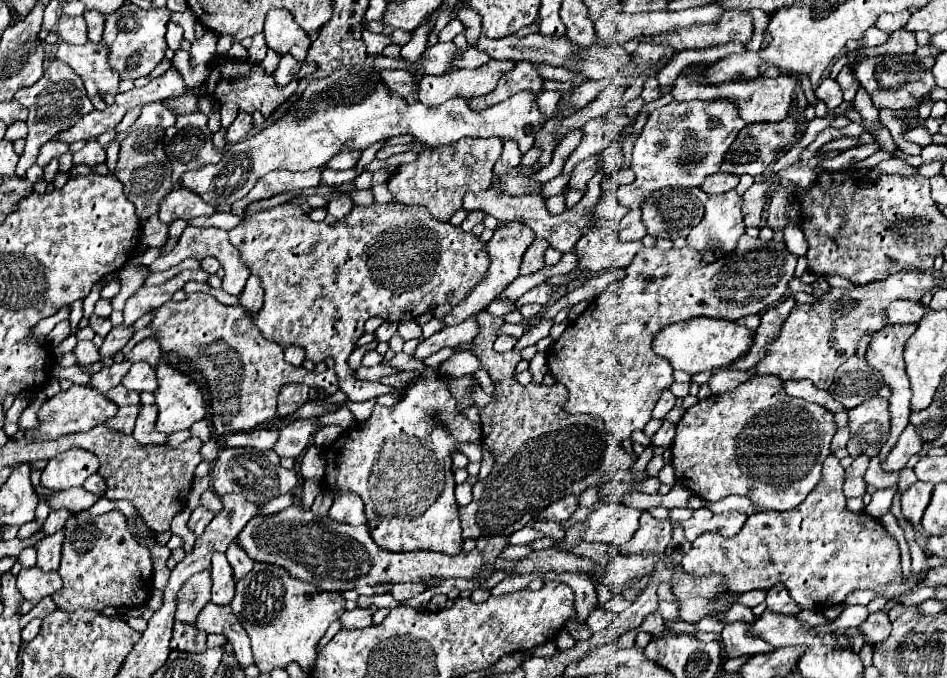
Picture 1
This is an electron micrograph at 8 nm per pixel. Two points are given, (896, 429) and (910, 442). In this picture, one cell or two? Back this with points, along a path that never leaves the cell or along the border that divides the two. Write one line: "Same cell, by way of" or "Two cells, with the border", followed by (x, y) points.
Two cells, with the border (880, 461), (885, 460), (886, 455), (889, 455), (891, 448), (895, 446), (899, 436), (901, 436), (908, 425)

